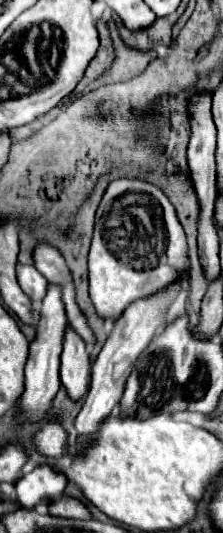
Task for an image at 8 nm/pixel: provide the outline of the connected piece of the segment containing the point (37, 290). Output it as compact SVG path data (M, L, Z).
M18 263L16 265L16 279L18 279L20 289L32 299L32 303L40 305L42 299L44 299L44 289L48 285L48 281L44 279L44 275L40 275L34 265L22 265L22 263Z

